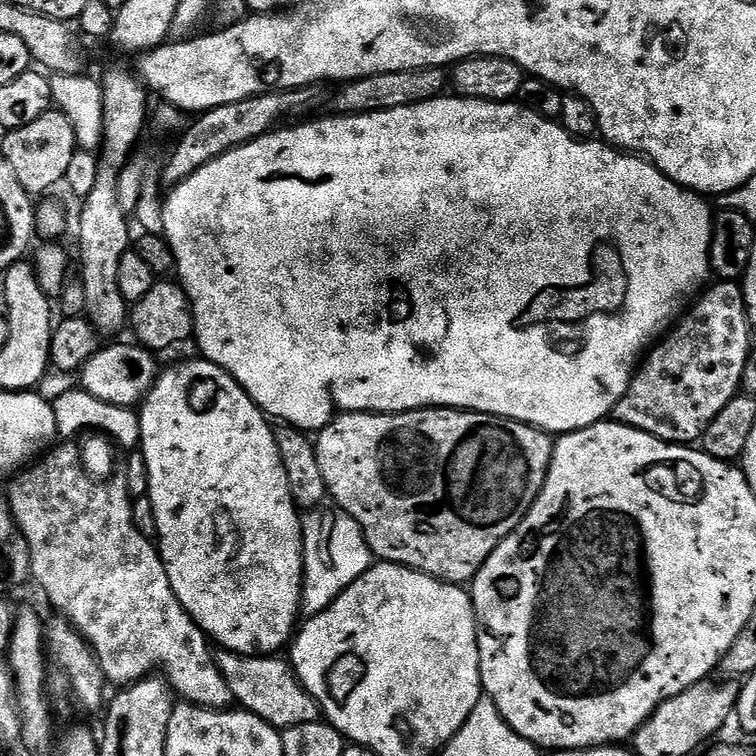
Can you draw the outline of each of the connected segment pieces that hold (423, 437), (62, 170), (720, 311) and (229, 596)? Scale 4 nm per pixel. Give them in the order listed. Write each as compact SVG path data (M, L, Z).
M418 408L415 412L393 412L391 414L381 414L378 412L346 412L343 414L333 415L332 421L326 427L321 428L314 440L316 453L318 454L318 466L322 470L322 478L326 478L326 486L328 487L328 496L336 499L335 507L339 511L344 512L350 518L354 518L354 522L358 522L358 526L362 530L364 540L368 544L368 549L372 551L373 557L377 561L387 562L390 564L401 564L404 568L413 568L416 572L424 572L428 576L433 576L435 580L447 580L449 584L467 585L478 574L478 570L486 562L486 558L490 558L493 550L501 544L506 537L511 534L515 528L520 525L522 518L530 510L530 506L535 502L536 495L542 490L544 479L548 473L550 458L552 457L553 437L547 432L542 432L538 428L532 428L528 424L519 424L517 420L504 420L500 416L487 416L481 412L465 412L458 408Z
M55 110L42 114L42 118L34 118L34 122L26 126L5 131L3 135L2 158L8 163L10 170L14 170L18 182L22 182L22 190L26 190L33 198L39 198L55 184L62 183L64 175L72 168L72 159L76 152L78 153L74 126L70 126L70 118Z
M709 287L679 317L675 327L643 357L626 394L612 411L611 419L615 423L625 424L634 430L642 430L668 444L692 446L703 437L710 422L718 418L718 414L722 414L722 406L726 406L726 402L730 402L738 395L744 383L748 356L754 351L752 344L754 326L748 321L746 302L740 299L733 289L732 292L728 289L731 287L720 287L724 288Z
M195 358L196 360L188 360L185 364L176 364L173 368L168 368L159 373L156 377L155 384L149 390L147 396L144 397L138 408L140 418L140 447L139 451L144 452L144 468L148 471L148 500L152 503L152 516L156 519L156 536L158 541L158 551L162 562L166 566L166 574L170 578L170 586L174 590L174 594L178 598L178 602L186 610L186 614L190 614L190 618L204 631L205 636L213 645L219 646L225 652L237 652L243 656L271 656L279 653L279 648L287 649L290 641L293 639L294 633L298 628L298 619L302 612L302 597L304 595L304 529L302 527L302 516L298 511L296 503L292 500L290 494L290 482L286 482L286 470L282 466L282 458L278 454L278 446L276 445L276 433L273 425L270 423L269 417L265 416L264 411L249 398L246 390L242 390L242 386L238 386L238 382L230 374L226 374L226 370L222 370L218 366L214 366L209 360L203 358Z

